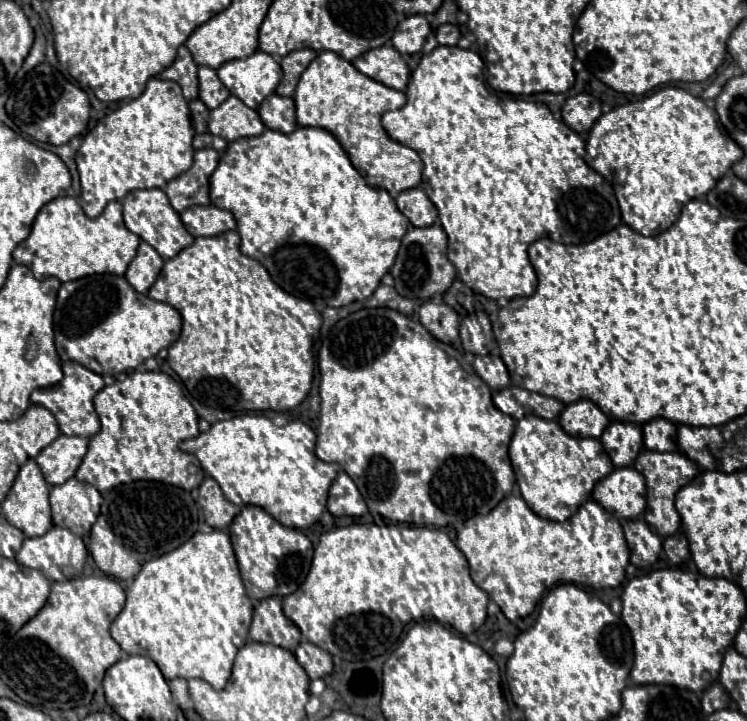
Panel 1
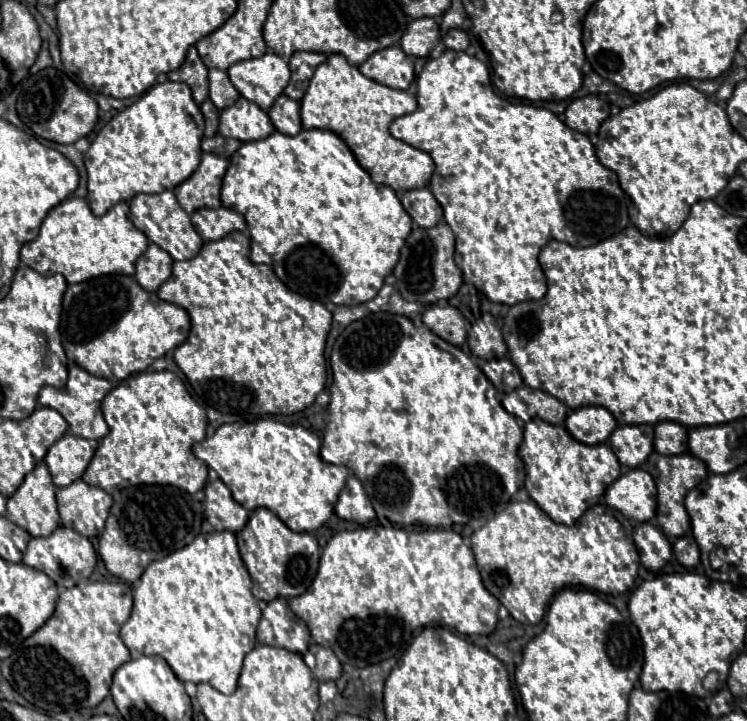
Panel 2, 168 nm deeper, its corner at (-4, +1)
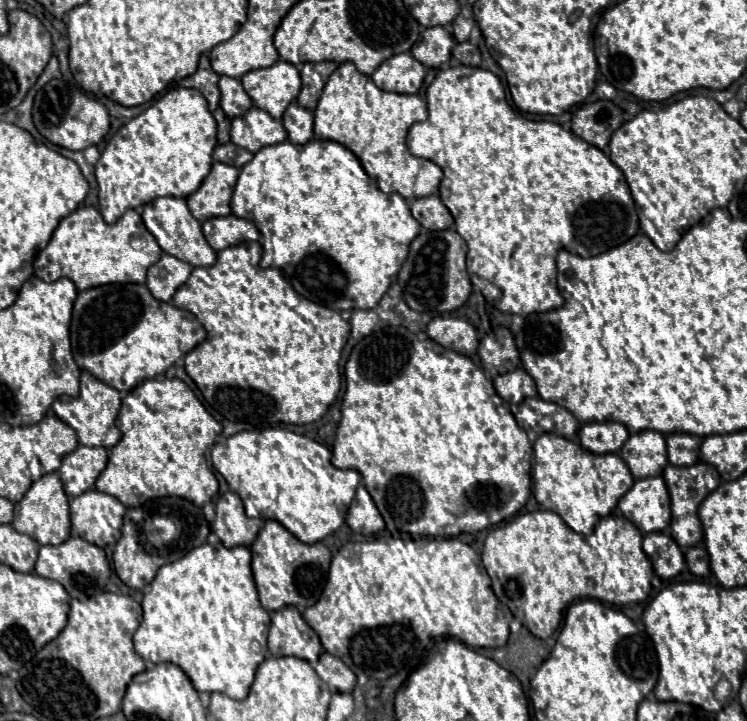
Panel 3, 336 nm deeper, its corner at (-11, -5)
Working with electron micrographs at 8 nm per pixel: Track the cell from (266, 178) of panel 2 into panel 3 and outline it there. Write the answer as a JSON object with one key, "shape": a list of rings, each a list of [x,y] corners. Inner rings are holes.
{"shape":[[[286,140],[286,142],[280,142],[280,144],[266,146],[266,148],[258,150],[254,154],[254,158],[240,170],[240,176],[238,176],[238,182],[236,182],[230,206],[232,206],[232,212],[238,218],[252,220],[258,226],[258,230],[262,234],[262,248],[264,248],[260,266],[262,268],[278,268],[278,270],[282,270],[284,278],[294,286],[294,290],[298,294],[302,294],[304,298],[308,298],[308,300],[312,300],[316,304],[332,308],[332,310],[356,310],[356,308],[358,310],[366,310],[366,308],[376,308],[380,298],[386,294],[390,284],[396,280],[402,262],[408,256],[410,242],[420,232],[420,224],[410,214],[410,208],[408,208],[406,200],[400,194],[384,194],[382,190],[378,190],[378,186],[374,182],[370,182],[370,178],[366,176],[360,160],[348,148],[344,148],[342,144],[332,142],[332,140],[310,140],[304,146],[296,146],[296,144]]]}

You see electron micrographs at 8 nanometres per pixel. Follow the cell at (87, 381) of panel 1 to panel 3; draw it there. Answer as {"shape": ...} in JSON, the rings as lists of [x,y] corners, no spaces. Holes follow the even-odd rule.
{"shape":[[[82,372],[80,376],[80,396],[70,398],[62,396],[52,404],[54,414],[72,426],[78,434],[78,442],[84,446],[102,446],[102,448],[112,448],[120,440],[120,430],[116,428],[116,416],[120,410],[120,392],[100,380],[96,380],[92,374]]]}

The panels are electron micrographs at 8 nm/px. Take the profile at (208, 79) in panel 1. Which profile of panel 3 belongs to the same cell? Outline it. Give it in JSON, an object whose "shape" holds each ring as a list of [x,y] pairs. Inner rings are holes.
{"shape":[[[220,76],[220,92],[222,92],[220,106],[228,118],[244,116],[250,110],[252,98],[246,94],[246,90],[242,88],[242,82],[238,78]]]}

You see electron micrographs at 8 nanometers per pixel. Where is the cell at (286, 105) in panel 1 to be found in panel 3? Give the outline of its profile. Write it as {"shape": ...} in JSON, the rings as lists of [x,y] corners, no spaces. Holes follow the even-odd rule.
{"shape":[[[292,102],[282,118],[282,124],[288,132],[288,140],[292,144],[306,144],[308,140],[312,140],[312,122],[314,114],[302,108],[298,102]]]}

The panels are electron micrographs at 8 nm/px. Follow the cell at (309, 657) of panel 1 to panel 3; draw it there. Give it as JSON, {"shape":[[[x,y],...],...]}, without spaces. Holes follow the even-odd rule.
{"shape":[[[324,652],[316,664],[318,676],[328,684],[330,692],[352,692],[356,686],[354,672],[336,656]]]}

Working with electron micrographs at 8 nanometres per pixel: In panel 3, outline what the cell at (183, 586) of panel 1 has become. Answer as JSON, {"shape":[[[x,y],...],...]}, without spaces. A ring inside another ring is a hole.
{"shape":[[[202,544],[180,560],[158,570],[141,602],[144,616],[134,632],[134,650],[146,662],[172,662],[180,666],[194,682],[198,692],[222,692],[234,700],[244,700],[254,682],[256,668],[266,658],[266,638],[270,616],[262,608],[250,568],[250,550],[244,546],[226,548],[224,544]]]}

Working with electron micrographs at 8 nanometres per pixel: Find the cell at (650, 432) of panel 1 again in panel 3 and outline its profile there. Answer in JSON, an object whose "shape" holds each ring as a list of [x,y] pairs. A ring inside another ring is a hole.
{"shape":[[[668,434],[666,444],[672,466],[692,466],[698,462],[702,438],[692,434]]]}

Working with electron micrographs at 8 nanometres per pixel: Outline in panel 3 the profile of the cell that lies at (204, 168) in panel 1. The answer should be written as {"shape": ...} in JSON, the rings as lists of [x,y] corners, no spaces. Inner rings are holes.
{"shape":[[[214,162],[210,174],[204,178],[200,188],[186,198],[192,216],[204,222],[214,216],[230,214],[230,198],[238,180],[238,170],[230,164]]]}

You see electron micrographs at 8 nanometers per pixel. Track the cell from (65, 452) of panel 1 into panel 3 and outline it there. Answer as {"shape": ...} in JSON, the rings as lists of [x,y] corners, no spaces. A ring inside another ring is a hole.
{"shape":[[[80,446],[72,454],[68,454],[58,470],[66,494],[80,496],[82,492],[90,490],[100,472],[106,468],[106,462],[108,462],[106,448]]]}

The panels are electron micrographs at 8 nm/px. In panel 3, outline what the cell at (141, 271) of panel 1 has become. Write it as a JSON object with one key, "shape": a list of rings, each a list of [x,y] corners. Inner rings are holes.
{"shape":[[[162,254],[162,258],[150,266],[146,286],[150,288],[152,296],[162,302],[170,302],[174,292],[188,280],[192,272],[192,266],[188,262],[182,262],[170,254]]]}

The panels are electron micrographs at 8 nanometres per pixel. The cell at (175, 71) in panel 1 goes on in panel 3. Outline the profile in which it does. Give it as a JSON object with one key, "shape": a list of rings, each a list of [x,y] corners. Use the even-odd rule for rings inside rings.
{"shape":[[[202,56],[200,58],[200,64],[198,64],[198,70],[184,78],[180,84],[184,88],[196,88],[202,92],[202,96],[208,100],[208,108],[214,112],[220,104],[220,90],[218,90],[218,80],[220,76],[210,68],[210,62],[208,62],[208,56]]]}

